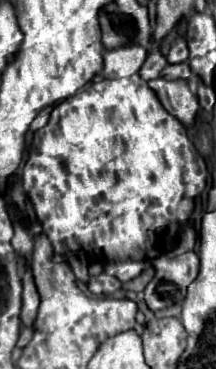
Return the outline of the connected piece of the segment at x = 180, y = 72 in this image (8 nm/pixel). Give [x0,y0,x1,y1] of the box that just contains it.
[162,62,192,80]

